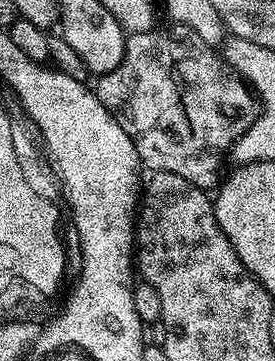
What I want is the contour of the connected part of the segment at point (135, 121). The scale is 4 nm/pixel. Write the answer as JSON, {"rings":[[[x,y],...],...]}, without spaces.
{"rings":[[[171,24],[166,27],[162,28],[162,26],[159,26],[149,32],[130,33],[123,41],[123,57],[117,66],[117,70],[98,77],[96,84],[99,85],[94,85],[93,91],[95,97],[105,106],[105,110],[109,110],[109,114],[113,114],[113,118],[121,126],[121,130],[125,130],[125,134],[129,134],[140,161],[146,167],[148,164],[148,169],[151,172],[177,174],[177,178],[185,178],[189,182],[196,184],[198,188],[211,190],[220,183],[219,167],[223,164],[223,156],[225,160],[225,157],[230,153],[233,145],[235,145],[235,141],[240,140],[249,130],[251,123],[254,122],[257,115],[257,100],[253,95],[252,89],[240,77],[236,76],[234,72],[225,67],[222,59],[217,55],[216,49],[212,45],[206,44],[197,34],[193,34],[193,30],[189,30],[189,26]]]}

